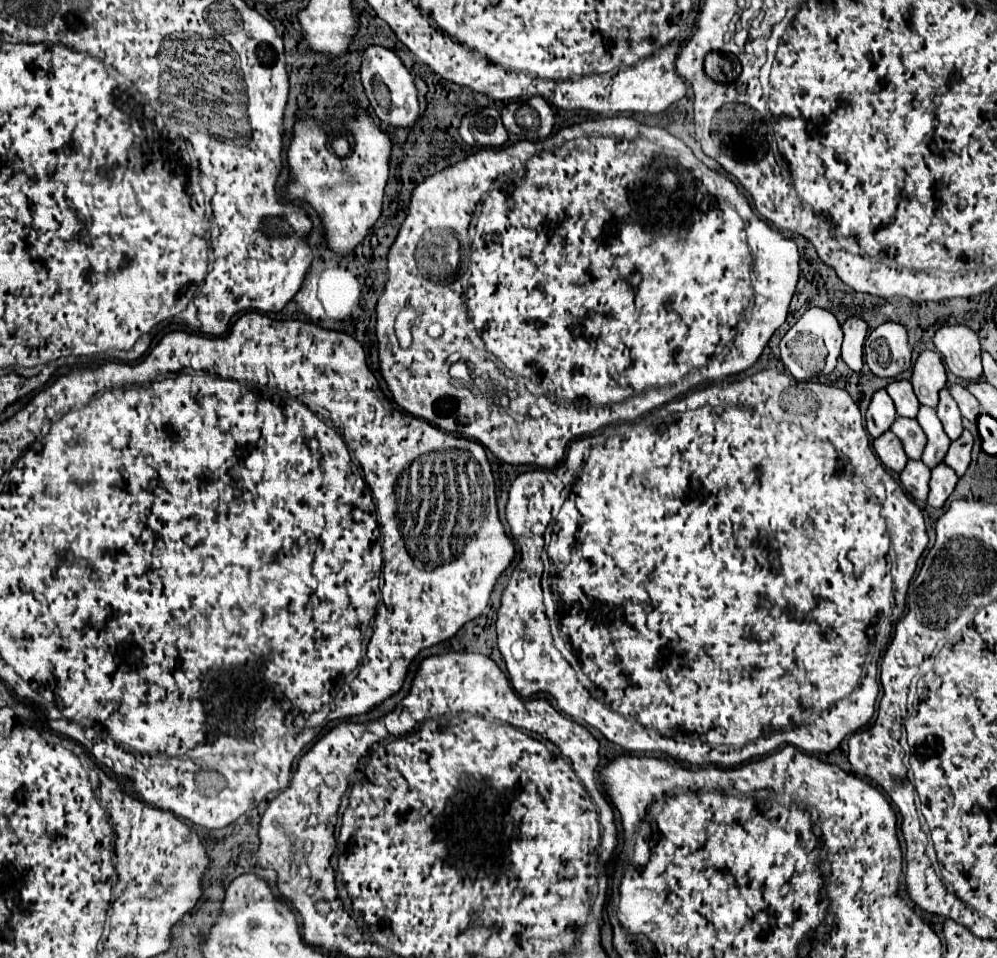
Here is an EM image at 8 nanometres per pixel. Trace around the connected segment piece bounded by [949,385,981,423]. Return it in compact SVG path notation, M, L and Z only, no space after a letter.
M953 385L949 391L951 391L953 399L957 401L957 405L961 409L961 415L965 419L969 419L971 423L975 423L977 415L981 415L981 405L977 403L977 399L963 385Z

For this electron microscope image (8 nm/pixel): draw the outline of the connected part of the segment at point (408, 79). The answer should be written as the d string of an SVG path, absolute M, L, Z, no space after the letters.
M369 47L363 53L363 65L361 65L361 81L367 93L367 99L375 111L375 115L385 121L389 127L403 127L413 129L421 111L419 111L419 99L417 99L417 87L413 83L411 73L405 69L401 59L385 49L385 47Z

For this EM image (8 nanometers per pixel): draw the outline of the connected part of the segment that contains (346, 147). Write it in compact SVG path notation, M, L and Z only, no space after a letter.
M333 137L331 147L333 147L333 151L335 151L337 157L345 157L351 151L351 145L349 145L349 139L347 137Z

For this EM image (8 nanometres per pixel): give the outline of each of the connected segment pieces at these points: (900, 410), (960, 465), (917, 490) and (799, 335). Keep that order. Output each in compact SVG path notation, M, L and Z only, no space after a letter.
M901 379L901 381L893 381L887 385L887 393L891 395L891 399L895 401L895 407L897 407L897 415L901 417L911 417L915 419L917 417L917 411L919 411L919 401L913 393L913 387L909 381Z
M965 429L963 435L951 443L945 457L945 465L951 467L959 477L963 477L963 473L971 463L971 449L973 449L973 435Z
M907 461L905 469L901 473L901 485L907 489L907 493L913 499L927 501L929 475L931 475L931 471L921 461Z
M813 307L781 339L781 359L797 381L811 381L813 377L829 375L835 369L837 359L841 355L841 343L843 329L835 315L827 309Z

